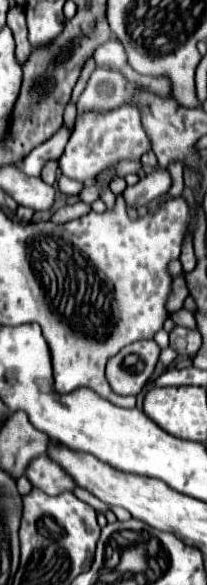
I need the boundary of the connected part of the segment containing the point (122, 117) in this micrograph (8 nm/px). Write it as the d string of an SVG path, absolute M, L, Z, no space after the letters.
M128 100L126 104L108 112L78 114L74 132L58 164L64 176L80 182L90 182L90 178L98 176L102 170L108 170L122 160L140 160L140 156L150 148L150 138L140 120L140 106L136 100Z

